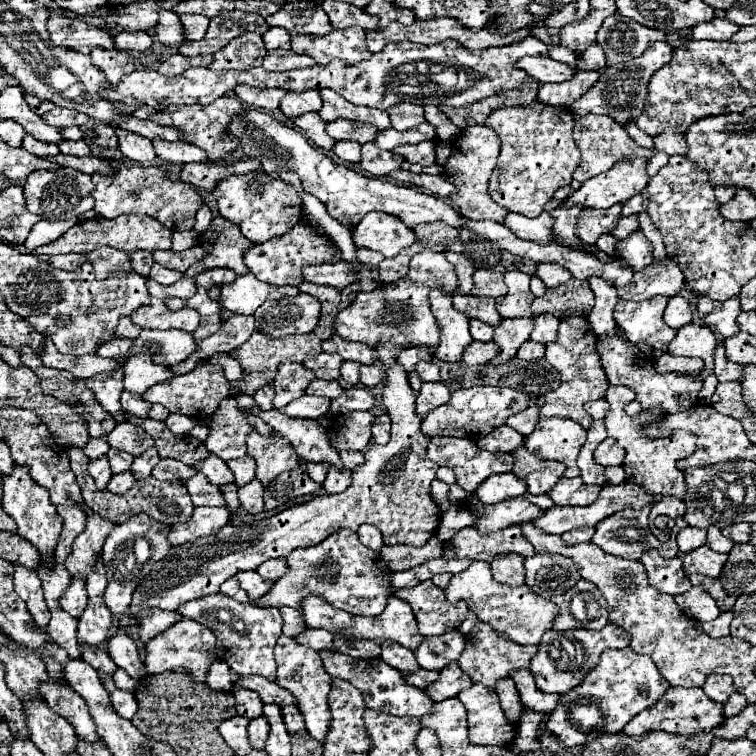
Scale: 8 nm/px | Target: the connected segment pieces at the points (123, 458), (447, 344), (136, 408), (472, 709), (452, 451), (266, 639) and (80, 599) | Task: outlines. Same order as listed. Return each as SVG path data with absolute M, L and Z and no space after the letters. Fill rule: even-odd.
M111 448L109 454L107 454L109 462L111 462L111 470L113 474L119 474L119 472L125 472L131 468L131 462L133 462L133 456L127 454L127 452L121 452L117 448Z
M433 290L429 300L441 328L441 342L435 348L435 358L441 362L461 362L465 348L473 342L469 334L469 318L453 308L451 296L441 294L439 290Z
M123 390L119 402L121 402L121 406L123 406L125 412L131 412L131 414L135 414L135 416L139 416L139 418L147 418L147 412L149 412L149 408L151 408L149 402L145 402L145 400L143 400L141 396L137 396L137 394L129 394L127 390Z
M473 684L469 690L461 690L457 698L467 708L469 720L469 742L471 744L491 744L491 746L507 746L509 750L521 754L513 746L513 738L517 736L517 728L503 716L497 694L487 686Z
M435 436L430 438L427 449L427 457L433 462L437 462L439 466L447 466L455 472L457 476L457 484L473 494L477 490L477 486L481 482L485 482L491 474L499 474L499 472L509 472L513 468L513 458L511 454L501 454L501 452L487 452L481 450L473 440L469 438L453 438L453 436Z
M219 592L197 600L189 600L185 606L179 608L179 614L207 626L215 634L219 656L235 674L259 674L275 682L273 648L277 644L277 638L281 636L281 614L277 608L261 608L253 602L241 604Z
M71 578L69 590L61 594L61 608L69 612L73 618L79 618L87 606L87 592L85 592L85 580L81 578Z

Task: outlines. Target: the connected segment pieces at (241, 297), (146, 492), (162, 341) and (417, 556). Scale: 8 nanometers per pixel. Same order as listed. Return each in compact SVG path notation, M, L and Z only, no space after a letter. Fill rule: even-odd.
M251 272L237 276L233 284L221 286L219 304L229 312L253 314L265 300L279 300L281 296L295 296L299 290L293 286L273 286L257 280Z
M69 448L69 458L71 458L71 470L75 474L75 480L81 488L81 494L83 494L83 500L85 504L97 512L101 518L113 522L113 524L121 524L125 522L127 518L131 518L133 514L139 514L139 512L145 512L149 514L153 520L157 522L163 522L163 524L177 524L177 522L187 522L193 514L193 502L189 498L189 492L185 490L185 484L183 482L161 482L153 476L149 478L143 478L143 480L137 480L133 484L133 490L125 492L125 494L111 494L109 490L97 490L93 478L89 476L87 472L87 462L90 461L85 452L81 448Z
M143 330L137 340L133 340L131 354L137 354L147 348L147 344L159 344L159 354L153 356L157 364L165 366L177 366L181 360L191 356L197 348L197 342L193 340L193 334L181 332L181 330Z
M433 536L429 540L429 544L421 546L421 548L413 548L413 546L383 546L381 550L381 558L385 560L385 564L393 570L393 572L405 572L417 564L423 564L427 560L433 560L435 556L441 556L443 552L443 542Z

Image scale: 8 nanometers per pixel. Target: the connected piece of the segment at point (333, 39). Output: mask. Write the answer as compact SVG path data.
M357 26L347 30L331 30L325 36L297 34L291 36L291 44L295 54L307 54L323 66L329 64L333 58L339 58L345 64L357 64L361 60L367 60L371 54L367 50L365 30Z

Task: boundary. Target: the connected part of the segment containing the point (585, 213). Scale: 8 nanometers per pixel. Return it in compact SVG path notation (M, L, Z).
M621 204L611 206L607 210L583 208L579 218L577 218L575 232L579 234L579 238L585 244L595 244L601 234L611 234L613 232L619 218L621 218Z

